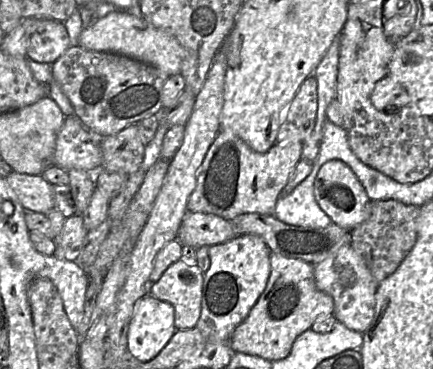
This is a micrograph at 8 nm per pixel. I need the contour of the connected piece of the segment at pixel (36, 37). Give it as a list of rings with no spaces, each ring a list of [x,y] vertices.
[[[41,19],[29,39],[27,58],[52,65],[70,47],[70,37],[63,22]]]

